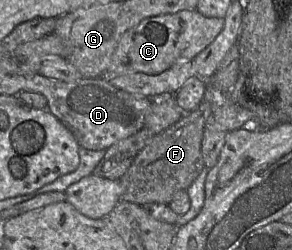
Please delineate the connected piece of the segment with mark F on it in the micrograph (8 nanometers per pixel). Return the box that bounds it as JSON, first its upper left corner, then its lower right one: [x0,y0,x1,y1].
[120,84,223,206]

